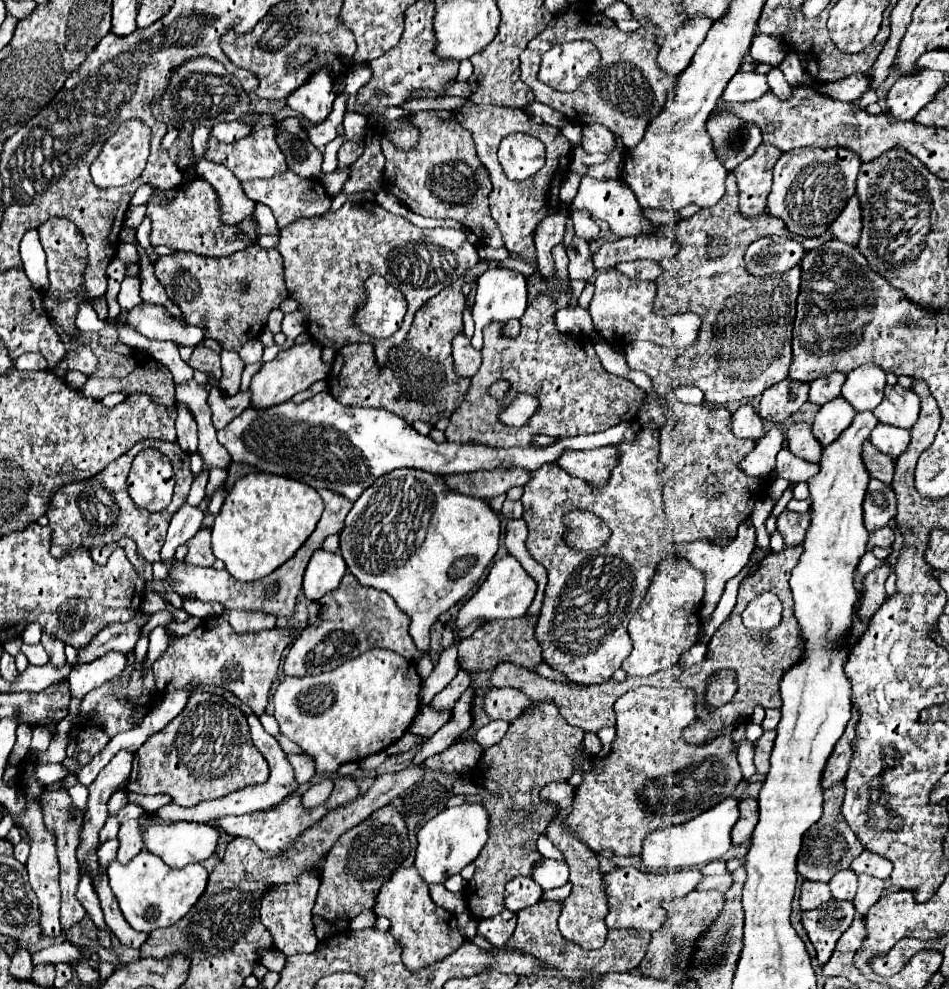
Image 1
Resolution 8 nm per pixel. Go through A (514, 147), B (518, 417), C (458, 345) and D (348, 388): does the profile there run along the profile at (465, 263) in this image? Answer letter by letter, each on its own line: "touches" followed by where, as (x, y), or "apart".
A: apart
B: apart
C: apart
D: touches (411, 321)

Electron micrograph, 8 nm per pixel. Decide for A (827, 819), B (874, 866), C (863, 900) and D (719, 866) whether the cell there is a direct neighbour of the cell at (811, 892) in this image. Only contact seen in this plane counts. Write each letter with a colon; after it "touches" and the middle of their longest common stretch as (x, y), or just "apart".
A: touches (815, 880)
B: apart
C: apart
D: apart

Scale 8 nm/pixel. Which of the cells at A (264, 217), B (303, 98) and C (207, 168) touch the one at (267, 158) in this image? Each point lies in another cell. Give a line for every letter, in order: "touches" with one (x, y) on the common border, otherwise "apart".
A: apart
B: apart
C: touches (223, 166)

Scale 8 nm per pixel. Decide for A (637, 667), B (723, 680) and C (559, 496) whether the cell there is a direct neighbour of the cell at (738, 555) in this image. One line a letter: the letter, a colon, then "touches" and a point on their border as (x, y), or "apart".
A: touches (704, 581)
B: apart
C: touches (673, 549)

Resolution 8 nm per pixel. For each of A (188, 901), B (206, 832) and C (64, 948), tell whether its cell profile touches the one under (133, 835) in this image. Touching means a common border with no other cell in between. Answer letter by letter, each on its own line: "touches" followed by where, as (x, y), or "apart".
A: touches (131, 859)
B: touches (143, 839)
C: apart

